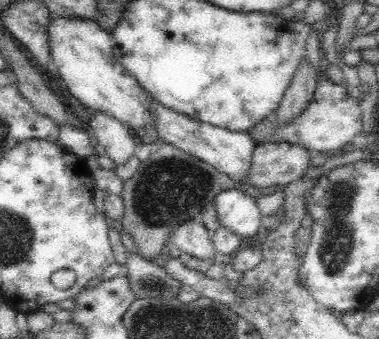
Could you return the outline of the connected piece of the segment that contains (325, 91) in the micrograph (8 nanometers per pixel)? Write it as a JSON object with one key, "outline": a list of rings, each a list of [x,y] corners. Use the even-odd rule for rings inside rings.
{"outline":[[[322,80],[315,89],[314,99],[306,106],[304,115],[300,115],[286,125],[279,125],[276,119],[269,117],[249,131],[256,143],[282,141],[299,143],[311,153],[324,153],[338,151],[350,144],[350,141],[361,133],[362,125],[359,101],[352,98],[342,87],[334,85],[331,81]]]}

